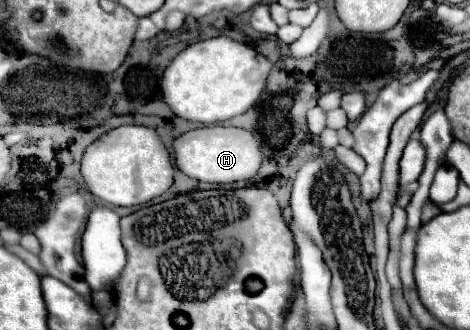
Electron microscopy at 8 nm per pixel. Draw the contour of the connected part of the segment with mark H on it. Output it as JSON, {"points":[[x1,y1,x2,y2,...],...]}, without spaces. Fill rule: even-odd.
{"points":[[204,126,190,130,174,140,174,156,178,170,182,170,186,176,214,184,250,180,256,176,262,164,260,138,250,130,234,126]]}

